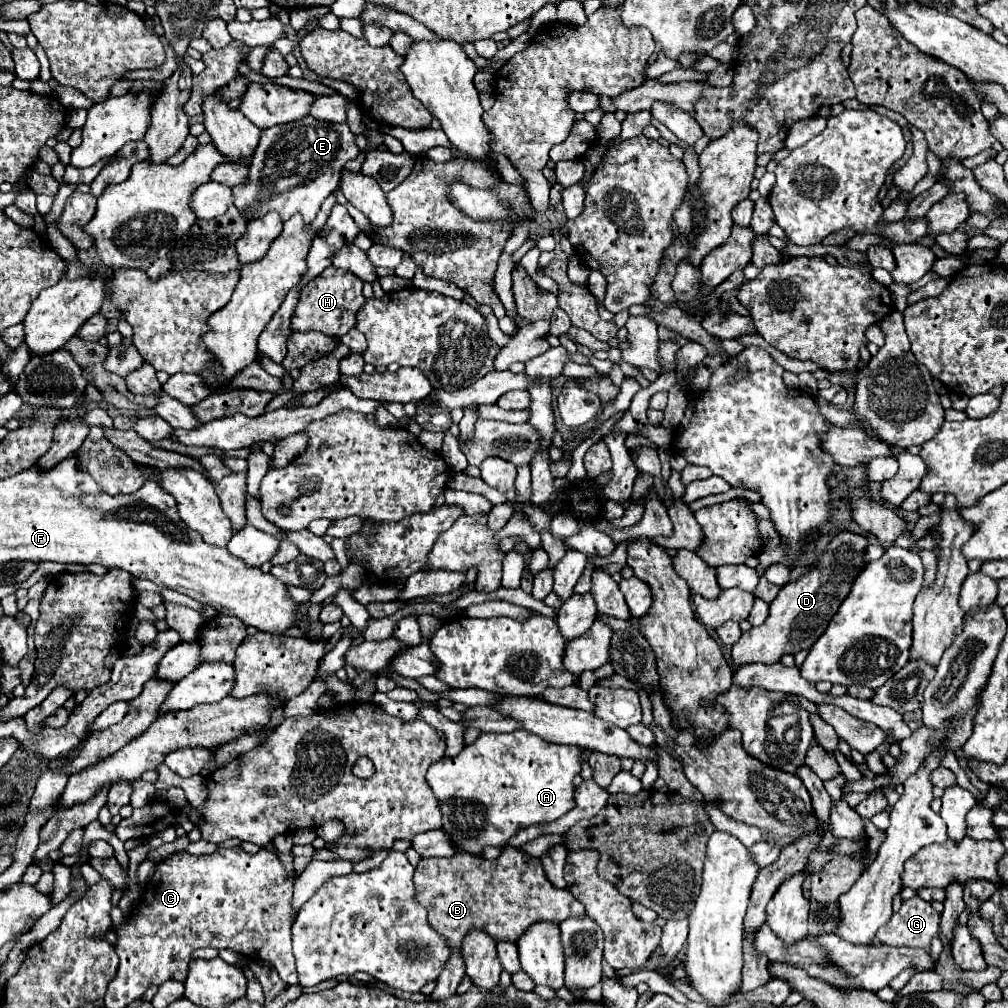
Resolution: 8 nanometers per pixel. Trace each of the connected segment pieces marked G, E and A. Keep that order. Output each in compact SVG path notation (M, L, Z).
M912 897L902 901L902 907L892 919L878 929L876 937L892 947L924 947L930 949L932 939L938 935L940 915L928 901Z
M310 115L280 127L264 129L248 167L248 179L232 189L234 205L252 205L240 209L246 221L260 219L266 213L276 211L282 221L300 213L304 223L312 223L324 199L338 187L342 167L350 159L356 159L358 153L360 149L356 147L354 133L348 125L318 121Z
M516 729L512 733L482 733L456 757L436 761L428 769L426 779L434 795L440 799L444 815L442 829L456 843L458 851L482 855L486 845L506 845L506 841L520 829L536 823L550 823L568 813L574 807L574 777L580 775L584 761L586 751L580 747L548 743L524 729Z

